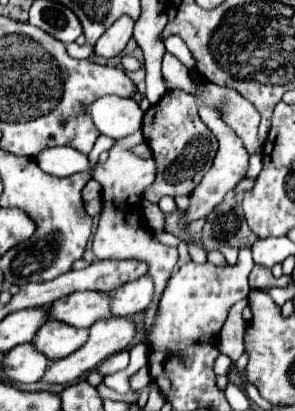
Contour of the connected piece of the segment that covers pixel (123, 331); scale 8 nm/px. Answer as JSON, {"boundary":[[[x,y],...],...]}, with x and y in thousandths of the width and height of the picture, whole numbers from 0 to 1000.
{"boundary":[[[369,774],[369,779],[336,779],[302,798],[302,827],[281,847],[268,847],[261,856],[247,856],[227,871],[207,871],[193,881],[173,881],[146,925],[166,934],[247,934],[261,920],[275,920],[288,905],[322,900],[363,866],[424,852],[444,842],[444,827],[464,813],[464,793],[451,783],[451,774]]]}

